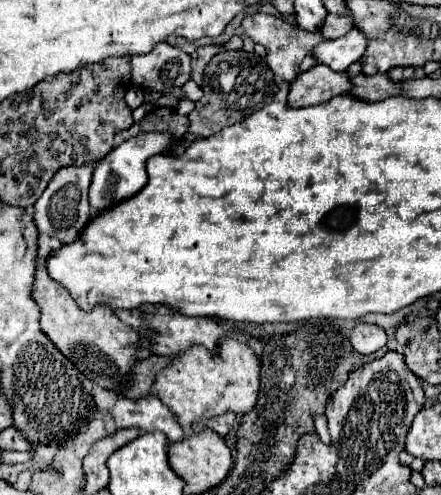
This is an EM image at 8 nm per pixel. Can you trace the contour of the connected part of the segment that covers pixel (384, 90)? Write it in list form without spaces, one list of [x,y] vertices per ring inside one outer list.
[[[358,74],[352,80],[354,88],[350,94],[364,98],[364,100],[384,100],[394,94],[402,94],[402,86],[398,86],[398,80],[392,80],[388,74]]]

